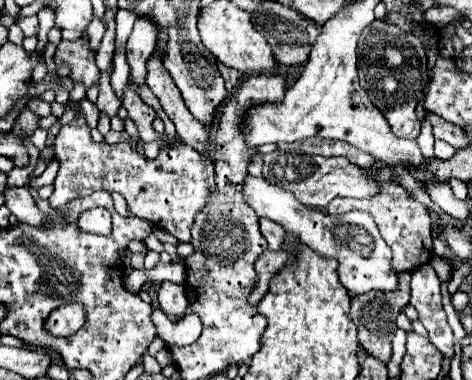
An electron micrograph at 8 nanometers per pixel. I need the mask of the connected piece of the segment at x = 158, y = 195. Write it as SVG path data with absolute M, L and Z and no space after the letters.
M77 112L77 120L63 126L55 138L55 156L61 162L59 168L59 200L65 200L65 206L81 196L87 196L93 186L91 184L99 184L101 182L101 190L110 193L117 192L125 198L128 211L133 216L145 218L149 220L153 226L163 228L167 232L171 232L175 238L179 238L181 242L191 242L191 232L189 228L193 226L193 220L197 216L197 212L201 212L201 208L205 208L209 196L213 194L215 186L215 172L213 172L213 162L209 158L199 156L191 146L187 144L179 144L175 148L165 148L159 152L159 156L155 160L147 160L143 156L139 156L135 150L131 150L131 146L127 142L123 144L97 144L91 138L91 130L89 126L83 122L83 116Z

